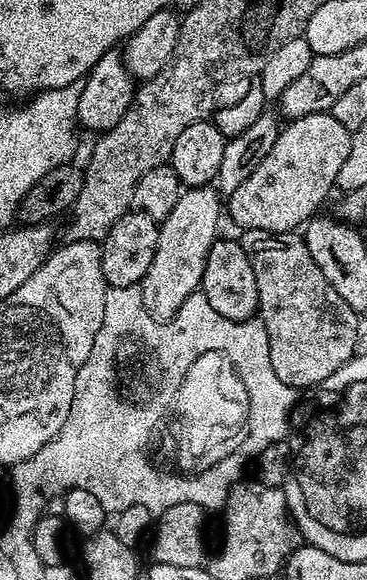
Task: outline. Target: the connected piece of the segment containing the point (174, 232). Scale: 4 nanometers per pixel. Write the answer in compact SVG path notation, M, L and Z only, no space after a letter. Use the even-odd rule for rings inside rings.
M212 184L197 189L186 188L179 203L171 207L171 215L159 225L159 239L155 259L147 267L147 275L139 282L143 303L150 317L156 321L169 321L179 307L187 303L192 293L198 292L203 279L203 267L214 241L218 240L217 224L223 221L223 197Z

